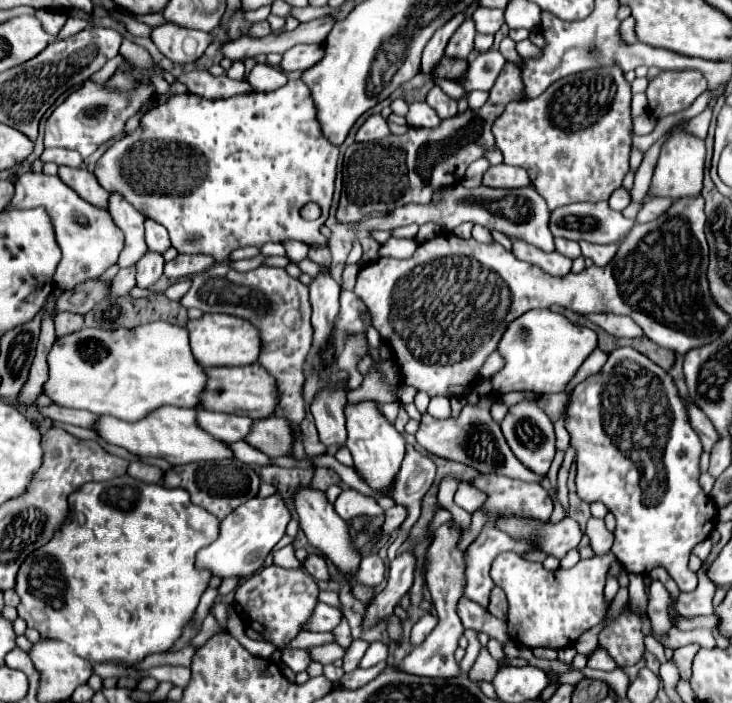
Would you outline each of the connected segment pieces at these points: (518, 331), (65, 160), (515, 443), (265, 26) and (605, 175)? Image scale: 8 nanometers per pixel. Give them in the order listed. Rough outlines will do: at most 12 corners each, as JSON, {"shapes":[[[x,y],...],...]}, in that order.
{"shapes":[[[549,309],[517,317],[495,395],[561,393],[597,333]],[[45,149],[41,161],[81,167],[83,157],[69,149]],[[509,407],[501,431],[525,467],[547,475],[555,457],[549,417]],[[259,21],[249,27],[251,37],[271,35],[269,21]],[[563,77],[495,119],[549,209],[607,201],[629,169],[631,85]]]}

